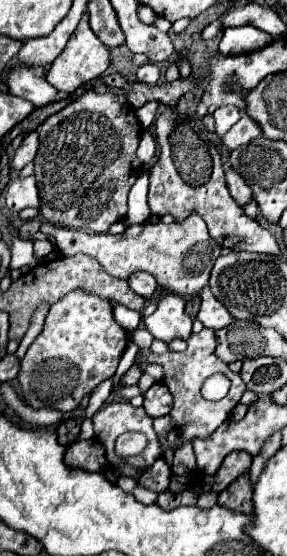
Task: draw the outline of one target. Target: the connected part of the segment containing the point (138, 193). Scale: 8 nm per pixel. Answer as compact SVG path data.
M142 172L132 186L128 194L128 214L122 220L126 226L130 224L144 224L150 218L150 210L146 204L146 194L148 194L148 174Z

